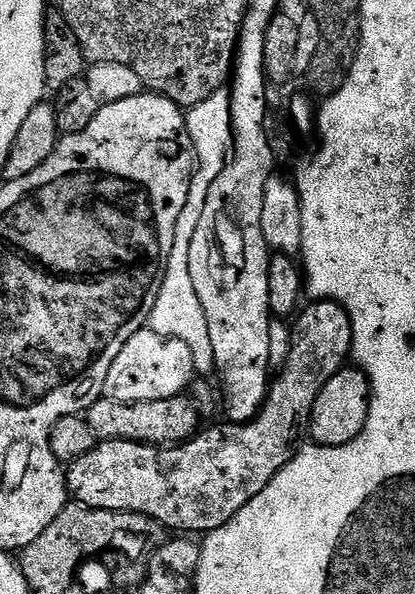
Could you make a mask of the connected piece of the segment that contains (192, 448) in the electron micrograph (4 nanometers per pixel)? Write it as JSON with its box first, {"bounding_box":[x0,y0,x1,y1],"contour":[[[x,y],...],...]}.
{"bounding_box":[65,300,352,532],"contour":[[[314,300],[309,304],[311,306],[306,311],[303,309],[293,319],[291,350],[286,362],[282,363],[271,381],[270,389],[266,391],[266,402],[255,418],[250,422],[223,421],[223,426],[214,426],[203,434],[195,433],[181,444],[149,446],[147,442],[99,441],[84,456],[69,463],[65,471],[69,497],[97,510],[114,511],[117,514],[143,514],[146,518],[154,519],[155,523],[162,525],[163,522],[164,525],[171,526],[174,532],[209,532],[227,526],[232,516],[236,516],[236,512],[248,504],[248,500],[268,488],[273,478],[294,457],[296,448],[303,445],[310,429],[316,396],[320,396],[324,384],[328,384],[328,380],[332,380],[335,372],[343,369],[351,357],[352,324],[345,308],[339,302],[325,300]]]}

